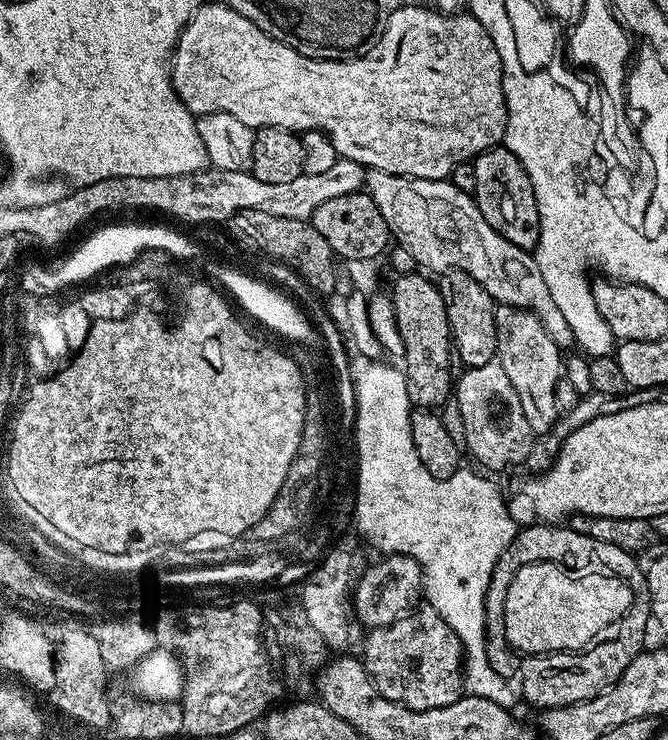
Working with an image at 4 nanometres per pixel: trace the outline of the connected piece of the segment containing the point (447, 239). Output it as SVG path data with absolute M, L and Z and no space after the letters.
M369 171L366 176L366 191L374 198L378 210L382 210L382 218L386 218L386 226L391 239L396 240L421 264L421 269L432 274L448 272L451 268L462 270L474 278L490 294L497 305L509 304L511 308L524 308L532 312L546 326L546 334L554 338L554 342L562 350L573 347L574 341L570 325L558 310L554 298L550 298L550 289L546 286L546 278L542 278L542 270L538 266L535 255L524 252L514 242L506 242L486 218L478 210L475 199L469 193L458 190L458 186L447 180L423 180L413 176L395 176L389 172Z

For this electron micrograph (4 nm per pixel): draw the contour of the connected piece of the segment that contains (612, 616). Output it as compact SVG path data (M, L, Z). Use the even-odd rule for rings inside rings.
M527 564L514 574L510 590L506 590L504 629L509 648L526 656L545 656L548 652L579 652L591 645L601 634L607 633L616 621L628 613L632 604L632 592L611 574L600 570L577 574L559 564Z

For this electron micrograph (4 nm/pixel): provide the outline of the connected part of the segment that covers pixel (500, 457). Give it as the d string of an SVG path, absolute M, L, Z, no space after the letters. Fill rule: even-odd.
M493 362L487 364L486 366L474 366L473 368L464 368L461 371L461 376L459 373L458 379L454 384L454 404L456 400L456 404L460 407L460 420L464 423L464 440L463 443L466 445L468 443L468 448L472 451L472 456L477 460L478 463L481 464L484 468L512 468L515 464L518 466L523 465L527 456L531 452L531 446L534 441L534 433L530 430L530 422L526 422L526 413L522 411L522 402L518 398L518 390L514 390L513 384L510 383L510 377L507 376L506 370L502 370L502 366L499 362Z

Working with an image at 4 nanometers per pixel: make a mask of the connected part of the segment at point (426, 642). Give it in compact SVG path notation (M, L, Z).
M424 606L422 610L405 614L392 624L387 624L381 628L371 629L364 640L364 653L362 659L364 668L370 674L378 694L382 698L390 698L390 702L398 702L410 710L434 710L442 706L450 706L458 702L464 692L464 651L460 645L460 640L442 622L442 618L434 609Z

